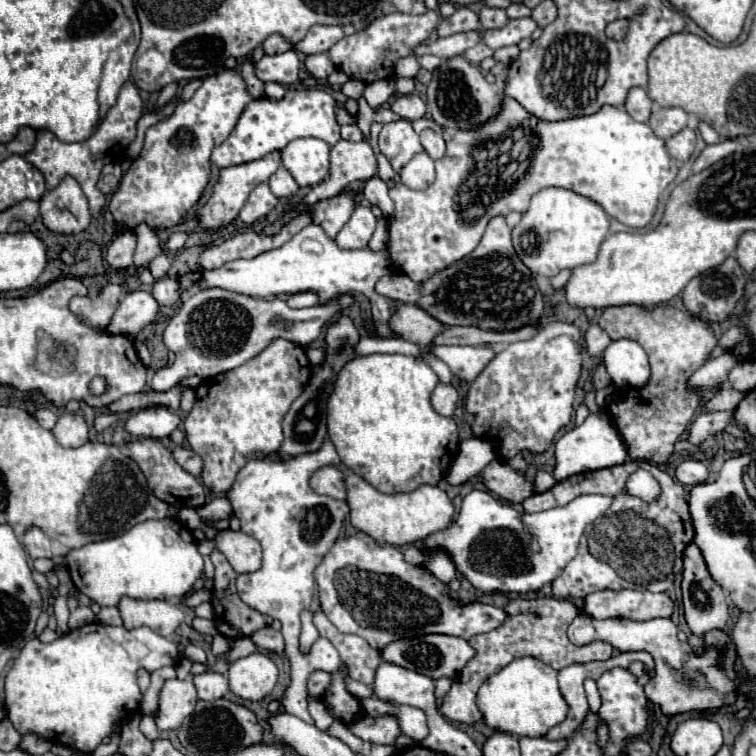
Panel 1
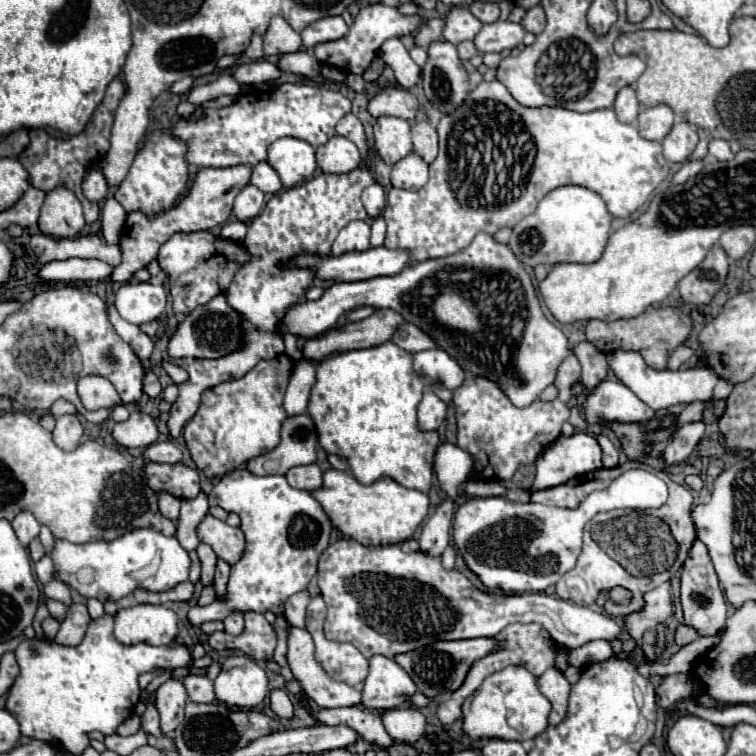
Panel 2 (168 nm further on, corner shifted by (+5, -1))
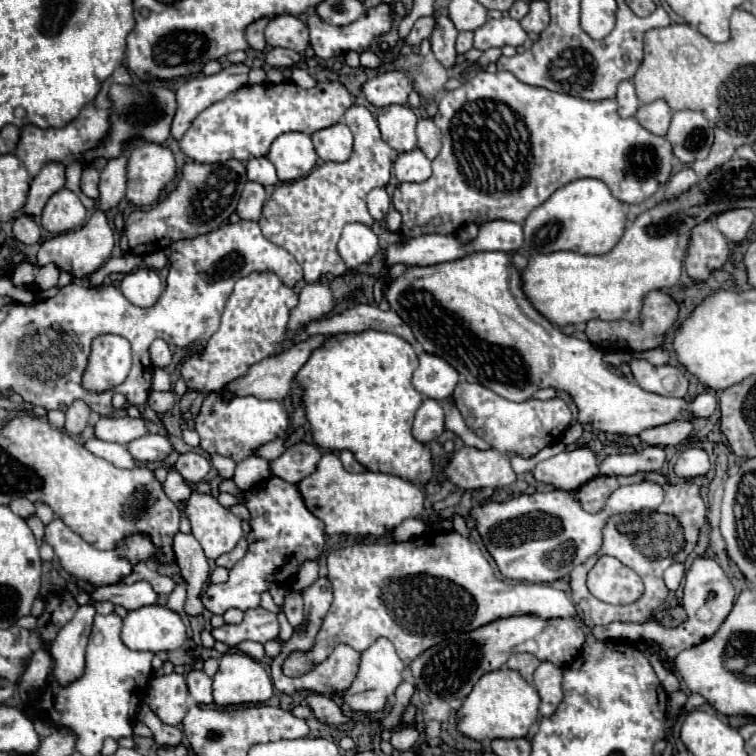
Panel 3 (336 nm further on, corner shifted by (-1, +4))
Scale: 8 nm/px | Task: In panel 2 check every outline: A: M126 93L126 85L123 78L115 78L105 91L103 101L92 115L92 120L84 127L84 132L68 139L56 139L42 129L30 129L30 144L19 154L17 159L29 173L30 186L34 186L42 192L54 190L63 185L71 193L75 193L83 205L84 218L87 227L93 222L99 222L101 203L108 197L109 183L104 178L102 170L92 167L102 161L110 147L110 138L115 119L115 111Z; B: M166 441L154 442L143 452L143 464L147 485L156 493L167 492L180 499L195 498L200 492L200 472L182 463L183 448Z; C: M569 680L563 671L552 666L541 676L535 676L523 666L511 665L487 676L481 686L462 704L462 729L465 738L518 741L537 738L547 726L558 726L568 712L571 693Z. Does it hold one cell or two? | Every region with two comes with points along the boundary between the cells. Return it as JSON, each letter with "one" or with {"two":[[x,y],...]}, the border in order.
{"A":{"two":[[92,168],[84,174],[81,189],[82,193],[89,199],[100,204]]},"B":{"two":[[143,460],[162,462],[181,463]]},"C":{"two":[[538,677],[538,689],[550,703],[551,708],[547,718],[550,724]]}}

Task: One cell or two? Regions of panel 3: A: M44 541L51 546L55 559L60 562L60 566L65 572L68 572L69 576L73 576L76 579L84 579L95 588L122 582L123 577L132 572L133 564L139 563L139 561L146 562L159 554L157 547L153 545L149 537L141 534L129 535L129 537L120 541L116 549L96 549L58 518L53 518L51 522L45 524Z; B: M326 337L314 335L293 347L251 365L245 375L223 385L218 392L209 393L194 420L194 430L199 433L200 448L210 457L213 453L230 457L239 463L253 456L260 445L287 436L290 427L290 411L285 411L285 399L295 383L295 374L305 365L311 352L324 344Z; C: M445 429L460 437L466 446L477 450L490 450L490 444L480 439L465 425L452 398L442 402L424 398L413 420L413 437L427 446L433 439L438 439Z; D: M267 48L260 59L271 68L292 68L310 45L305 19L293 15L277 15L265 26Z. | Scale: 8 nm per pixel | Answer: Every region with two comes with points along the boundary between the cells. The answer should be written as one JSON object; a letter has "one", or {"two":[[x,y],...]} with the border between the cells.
{"A":"one","B":{"two":[[218,391],[220,396],[226,401],[236,396],[252,395],[284,403]]},"C":{"two":[[442,402],[443,425],[446,428]]},"D":{"two":[[267,47],[290,48],[301,54]]}}

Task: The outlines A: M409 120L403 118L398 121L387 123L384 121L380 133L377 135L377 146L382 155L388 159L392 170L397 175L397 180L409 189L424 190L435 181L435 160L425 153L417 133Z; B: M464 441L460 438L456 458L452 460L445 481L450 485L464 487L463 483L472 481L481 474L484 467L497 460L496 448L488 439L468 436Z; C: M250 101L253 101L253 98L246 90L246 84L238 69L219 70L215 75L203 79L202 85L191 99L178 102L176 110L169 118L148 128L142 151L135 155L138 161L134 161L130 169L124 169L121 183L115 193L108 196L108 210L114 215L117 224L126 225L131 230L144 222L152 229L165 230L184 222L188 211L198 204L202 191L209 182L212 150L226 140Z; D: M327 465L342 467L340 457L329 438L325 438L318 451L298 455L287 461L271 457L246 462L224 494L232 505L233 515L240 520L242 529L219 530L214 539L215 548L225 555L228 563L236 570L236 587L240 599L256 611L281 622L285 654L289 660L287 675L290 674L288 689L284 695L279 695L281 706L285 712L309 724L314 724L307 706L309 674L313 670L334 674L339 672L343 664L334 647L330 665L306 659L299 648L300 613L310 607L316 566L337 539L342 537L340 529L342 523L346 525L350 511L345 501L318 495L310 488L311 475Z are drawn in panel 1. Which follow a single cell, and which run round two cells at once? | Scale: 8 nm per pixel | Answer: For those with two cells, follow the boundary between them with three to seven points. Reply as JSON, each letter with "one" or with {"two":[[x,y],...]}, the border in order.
{"A":{"two":[[423,150],[418,152],[397,175]]},"B":"one","C":"one","D":{"two":[[240,530],[249,534],[259,544],[262,552],[260,566],[256,570],[237,574]]}}

